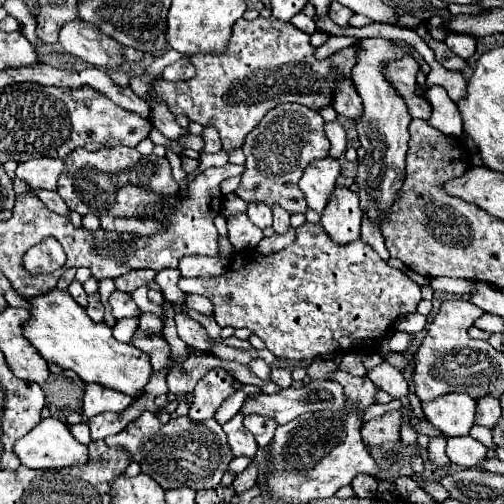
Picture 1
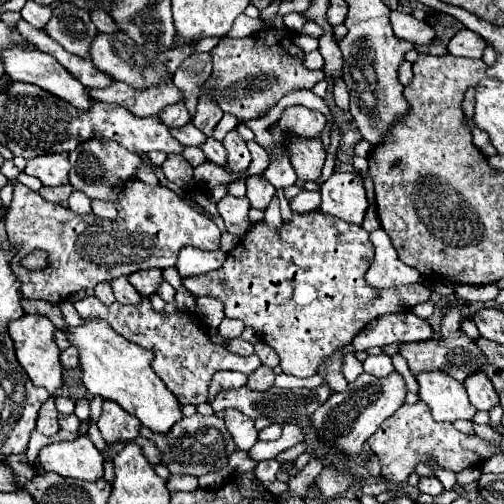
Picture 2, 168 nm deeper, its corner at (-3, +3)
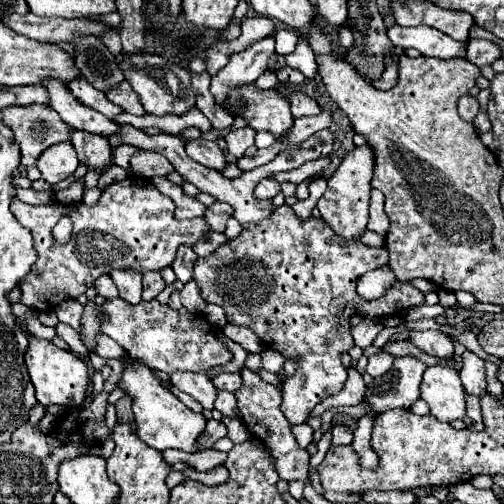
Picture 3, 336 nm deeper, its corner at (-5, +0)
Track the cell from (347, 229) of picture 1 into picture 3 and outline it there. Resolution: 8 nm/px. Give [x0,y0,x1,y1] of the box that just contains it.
[318,145,374,237]

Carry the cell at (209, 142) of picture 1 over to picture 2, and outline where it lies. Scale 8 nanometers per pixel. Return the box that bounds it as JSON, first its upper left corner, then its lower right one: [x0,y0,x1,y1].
[192,96,222,136]

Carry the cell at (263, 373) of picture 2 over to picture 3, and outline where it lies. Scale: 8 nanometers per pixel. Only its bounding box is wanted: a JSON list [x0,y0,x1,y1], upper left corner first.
[236,369,310,483]

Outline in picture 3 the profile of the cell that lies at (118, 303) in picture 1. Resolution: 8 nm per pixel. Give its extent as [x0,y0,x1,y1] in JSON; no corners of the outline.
[110,271,142,303]

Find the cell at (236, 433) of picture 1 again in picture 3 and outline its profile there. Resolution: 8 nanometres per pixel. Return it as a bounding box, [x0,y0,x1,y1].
[214,391,240,417]

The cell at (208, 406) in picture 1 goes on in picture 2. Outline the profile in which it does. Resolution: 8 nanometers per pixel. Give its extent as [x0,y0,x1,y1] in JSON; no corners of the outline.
[208,372,248,400]

